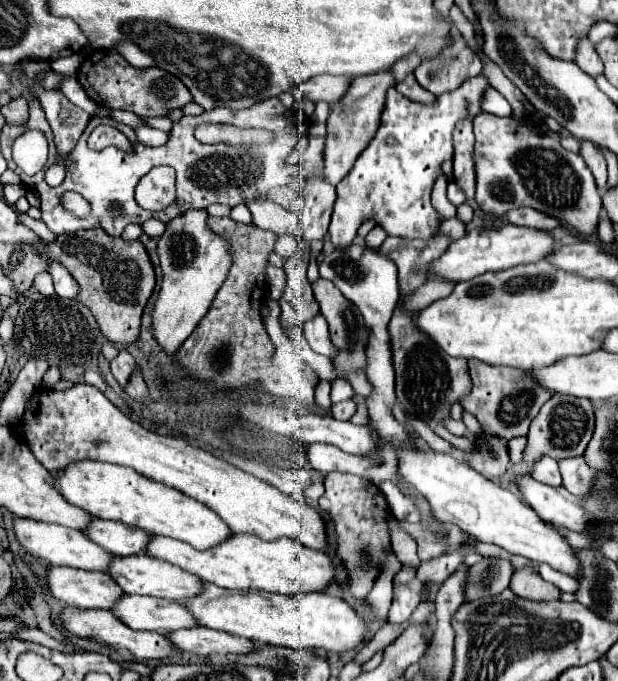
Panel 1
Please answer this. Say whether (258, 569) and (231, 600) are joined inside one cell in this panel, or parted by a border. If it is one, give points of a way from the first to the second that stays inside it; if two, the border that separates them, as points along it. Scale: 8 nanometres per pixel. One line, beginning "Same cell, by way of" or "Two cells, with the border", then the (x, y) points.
Two cells, with the border (205, 582), (229, 590), (260, 590), (268, 591), (268, 593), (279, 593), (285, 596), (304, 596), (310, 593), (316, 594), (323, 593), (326, 591)

